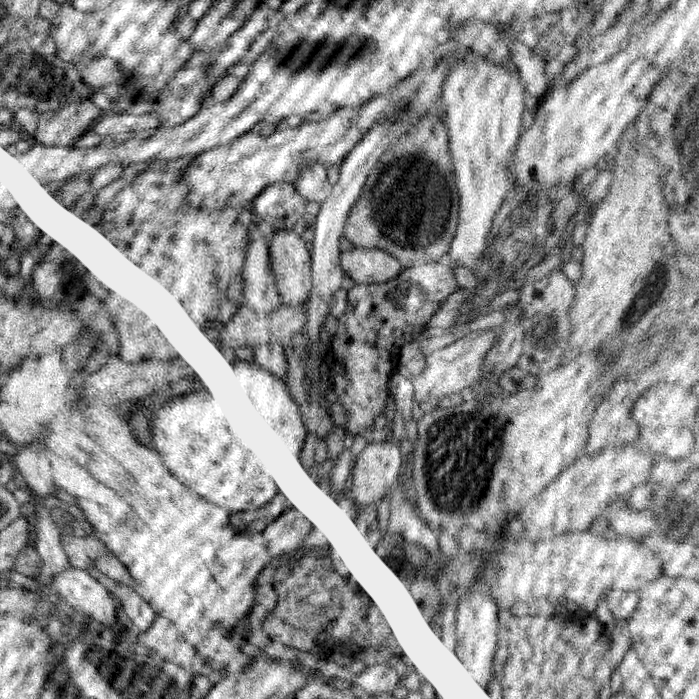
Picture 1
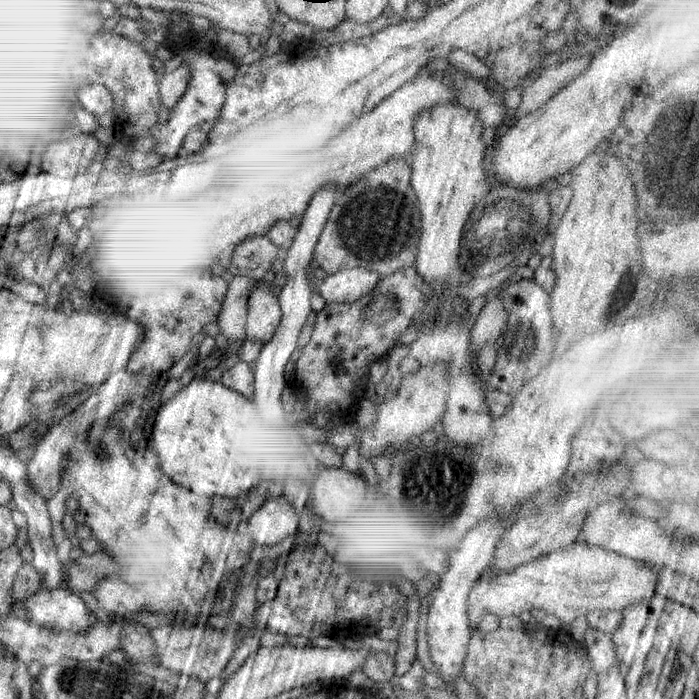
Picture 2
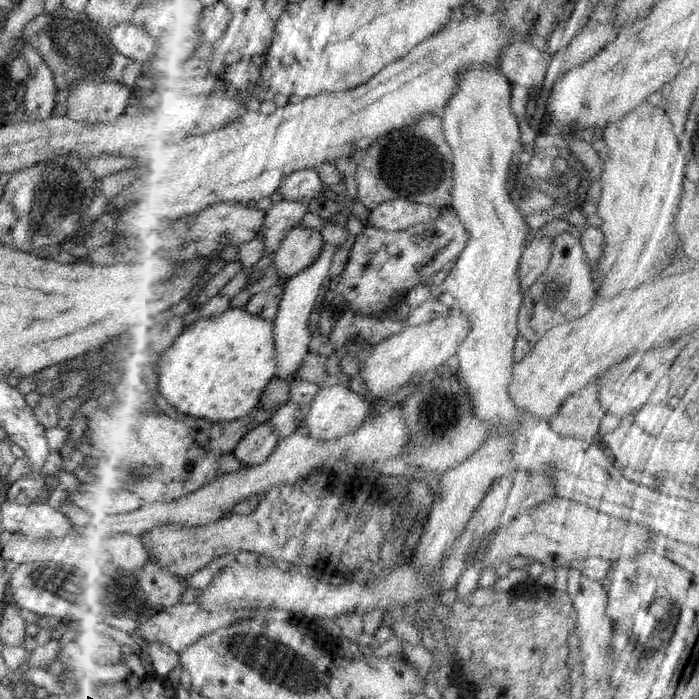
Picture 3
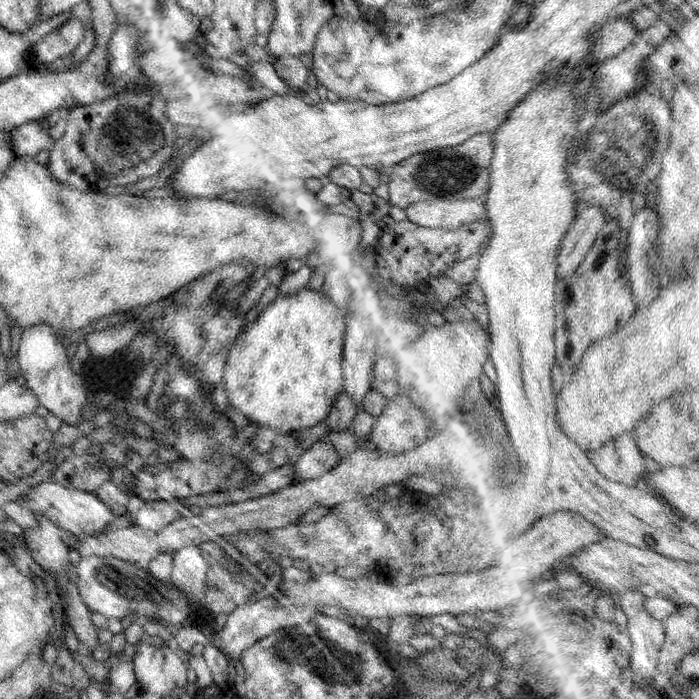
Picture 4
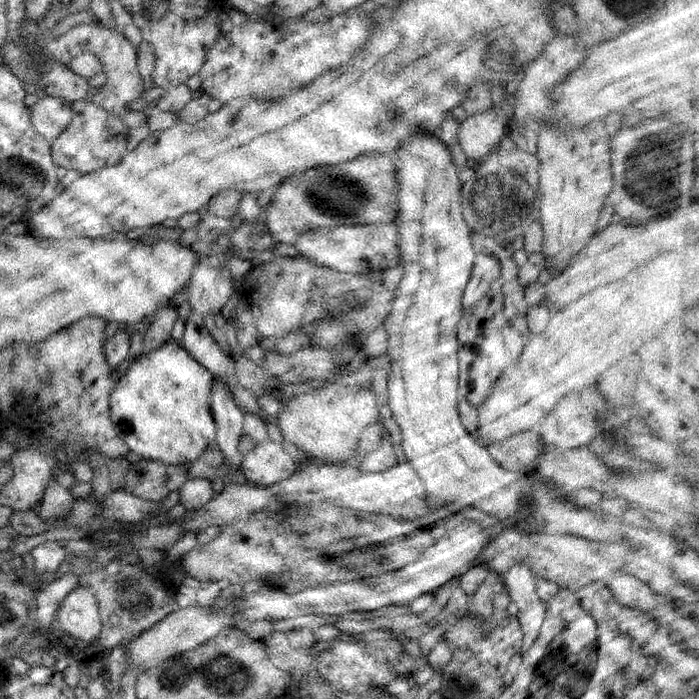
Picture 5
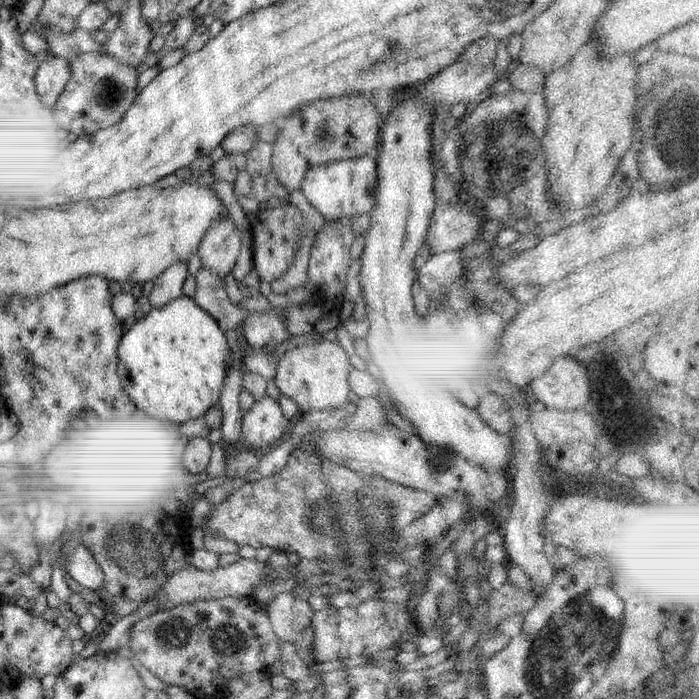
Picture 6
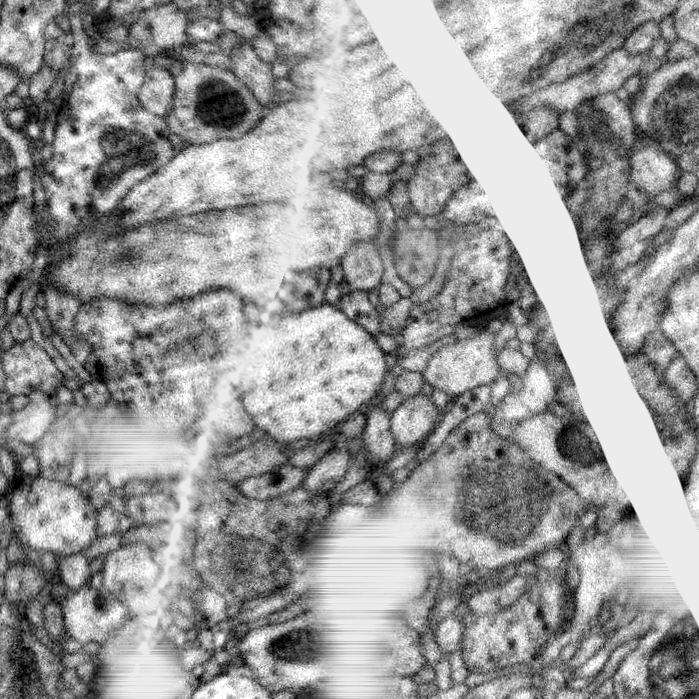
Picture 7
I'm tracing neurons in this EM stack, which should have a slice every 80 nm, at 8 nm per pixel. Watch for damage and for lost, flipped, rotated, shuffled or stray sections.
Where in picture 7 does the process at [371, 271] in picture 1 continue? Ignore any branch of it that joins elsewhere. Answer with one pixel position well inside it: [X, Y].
[557, 159]

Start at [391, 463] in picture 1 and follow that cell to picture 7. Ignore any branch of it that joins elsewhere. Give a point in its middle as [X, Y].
[414, 419]

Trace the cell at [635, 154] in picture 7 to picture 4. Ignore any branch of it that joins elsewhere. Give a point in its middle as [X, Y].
[589, 221]

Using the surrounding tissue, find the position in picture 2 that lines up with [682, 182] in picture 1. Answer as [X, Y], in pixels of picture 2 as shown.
[648, 194]

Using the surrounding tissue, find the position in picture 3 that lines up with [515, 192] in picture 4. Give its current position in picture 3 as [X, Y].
[478, 198]

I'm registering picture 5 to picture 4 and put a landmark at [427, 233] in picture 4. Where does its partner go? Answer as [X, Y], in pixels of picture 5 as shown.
[315, 263]

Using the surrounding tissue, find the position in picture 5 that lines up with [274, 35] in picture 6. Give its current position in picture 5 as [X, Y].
[274, 117]

